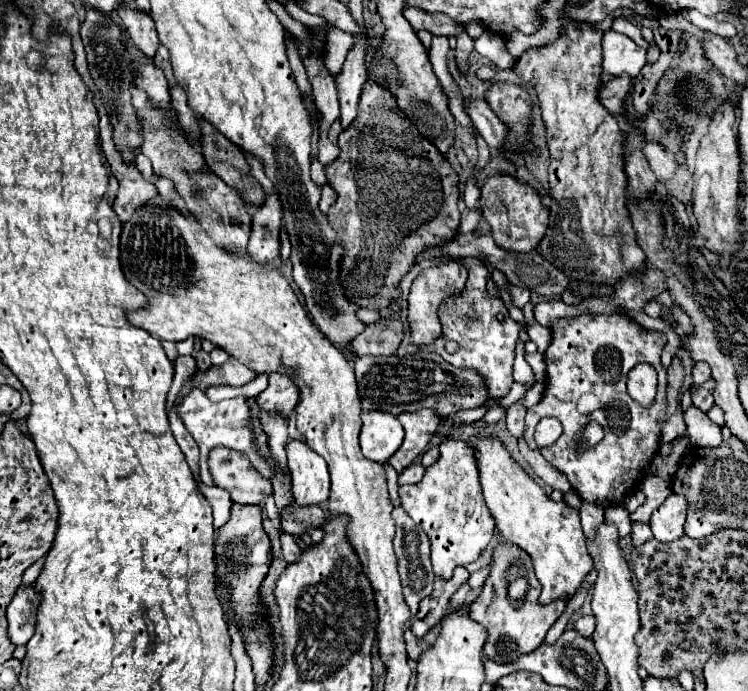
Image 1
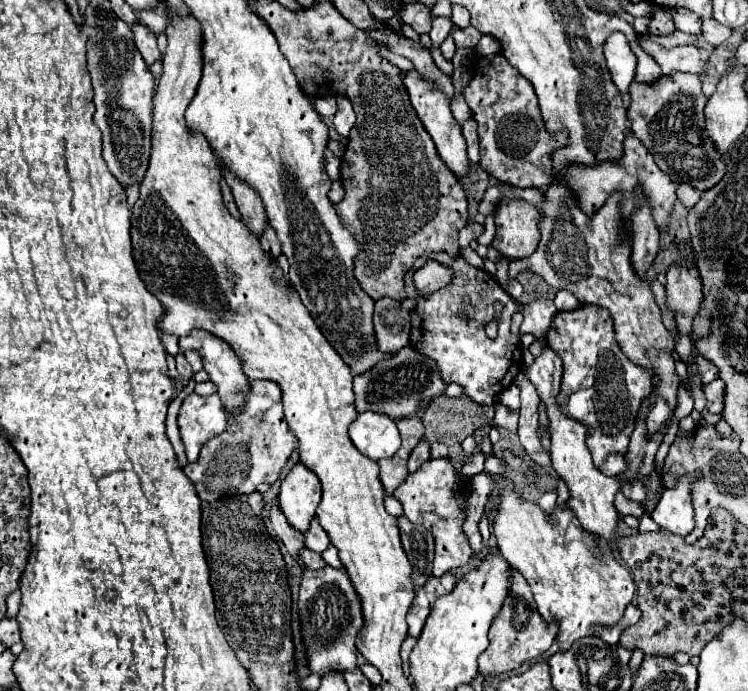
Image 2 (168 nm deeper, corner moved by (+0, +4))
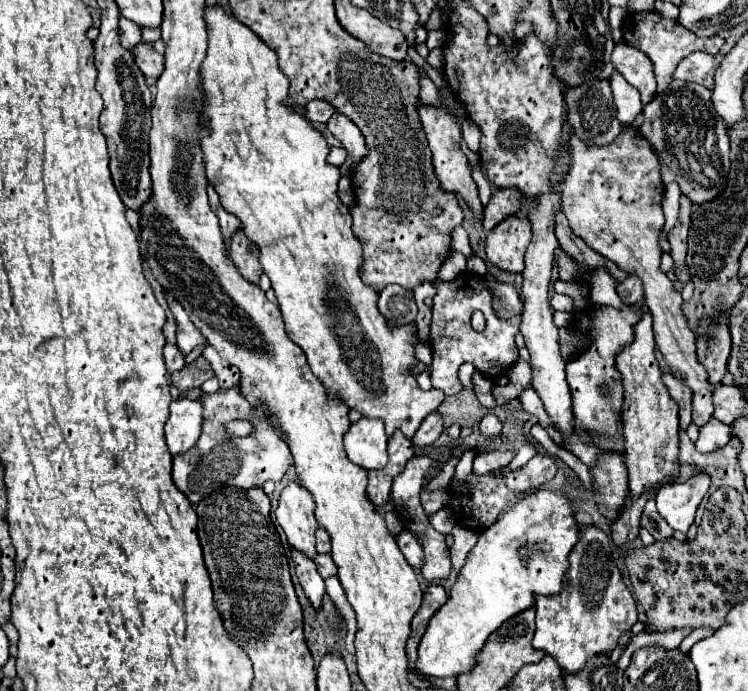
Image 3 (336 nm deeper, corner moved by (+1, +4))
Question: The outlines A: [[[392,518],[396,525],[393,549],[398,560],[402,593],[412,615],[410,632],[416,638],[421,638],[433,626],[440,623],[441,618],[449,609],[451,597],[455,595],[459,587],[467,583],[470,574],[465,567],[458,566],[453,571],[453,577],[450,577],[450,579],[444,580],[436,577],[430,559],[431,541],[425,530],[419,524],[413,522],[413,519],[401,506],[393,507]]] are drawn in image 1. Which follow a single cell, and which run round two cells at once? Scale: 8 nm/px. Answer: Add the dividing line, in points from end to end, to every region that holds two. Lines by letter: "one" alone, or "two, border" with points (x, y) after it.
A: two, border (436, 577), (433, 580), (432, 590), (418, 604), (416, 614), (412, 617)

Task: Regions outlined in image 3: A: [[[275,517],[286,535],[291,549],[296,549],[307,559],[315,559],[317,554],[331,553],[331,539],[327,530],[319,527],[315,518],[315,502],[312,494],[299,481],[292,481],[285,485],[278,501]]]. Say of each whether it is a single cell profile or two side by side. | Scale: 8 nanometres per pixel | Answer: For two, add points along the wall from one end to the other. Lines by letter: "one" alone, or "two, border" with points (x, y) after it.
A: two, border (319, 527), (314, 532), (314, 546), (317, 553)

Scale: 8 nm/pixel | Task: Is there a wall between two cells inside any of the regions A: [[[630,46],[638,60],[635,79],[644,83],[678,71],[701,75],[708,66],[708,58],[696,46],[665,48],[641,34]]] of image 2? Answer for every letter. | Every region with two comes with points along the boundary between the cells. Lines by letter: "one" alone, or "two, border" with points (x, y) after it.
A: two, border (636, 41), (659, 64), (662, 74)

